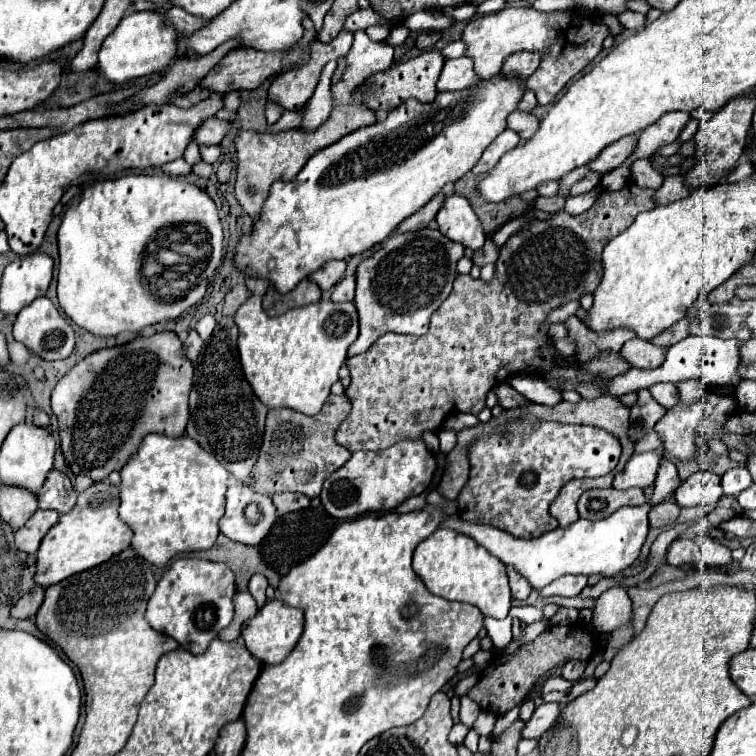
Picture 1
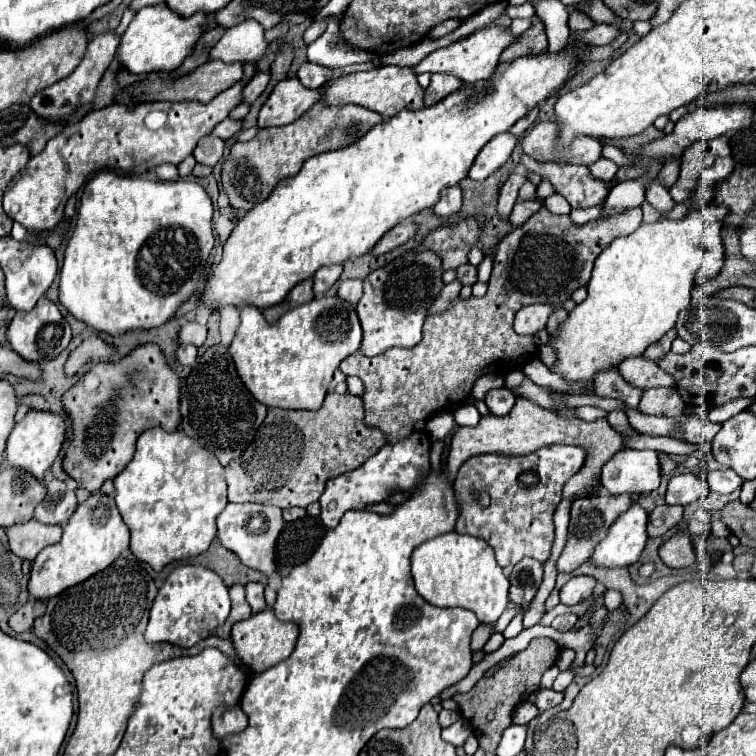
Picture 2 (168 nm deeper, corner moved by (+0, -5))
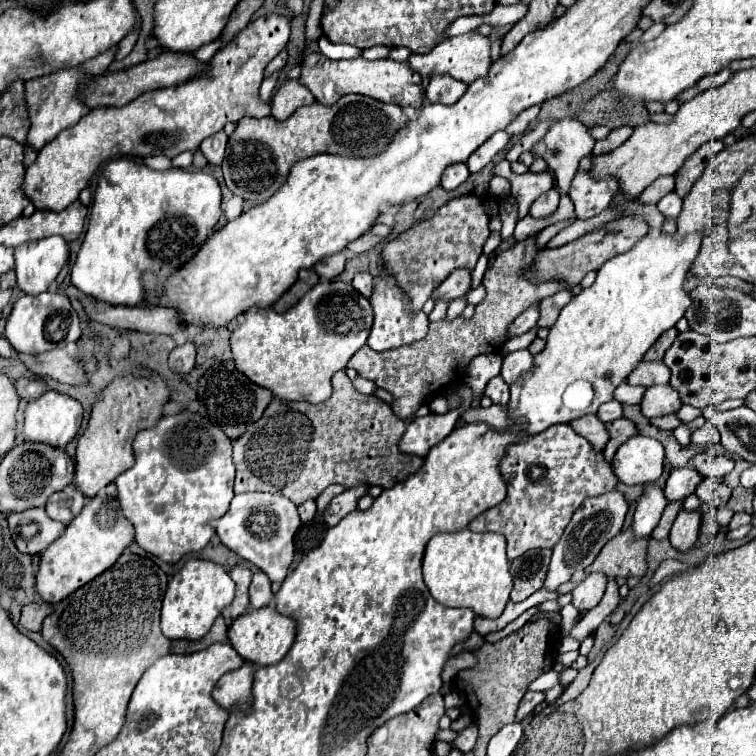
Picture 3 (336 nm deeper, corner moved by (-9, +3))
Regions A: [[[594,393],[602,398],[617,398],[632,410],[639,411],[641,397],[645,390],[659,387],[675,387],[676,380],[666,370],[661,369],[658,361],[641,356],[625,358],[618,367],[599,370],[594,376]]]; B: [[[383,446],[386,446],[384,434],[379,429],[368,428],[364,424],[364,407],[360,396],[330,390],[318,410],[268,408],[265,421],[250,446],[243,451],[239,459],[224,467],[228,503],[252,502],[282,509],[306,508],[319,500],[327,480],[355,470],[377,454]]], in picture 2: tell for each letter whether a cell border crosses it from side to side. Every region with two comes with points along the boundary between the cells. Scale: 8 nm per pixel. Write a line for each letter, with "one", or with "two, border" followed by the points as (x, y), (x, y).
A: two, border (618, 367), (618, 372), (628, 383), (644, 390)
B: one

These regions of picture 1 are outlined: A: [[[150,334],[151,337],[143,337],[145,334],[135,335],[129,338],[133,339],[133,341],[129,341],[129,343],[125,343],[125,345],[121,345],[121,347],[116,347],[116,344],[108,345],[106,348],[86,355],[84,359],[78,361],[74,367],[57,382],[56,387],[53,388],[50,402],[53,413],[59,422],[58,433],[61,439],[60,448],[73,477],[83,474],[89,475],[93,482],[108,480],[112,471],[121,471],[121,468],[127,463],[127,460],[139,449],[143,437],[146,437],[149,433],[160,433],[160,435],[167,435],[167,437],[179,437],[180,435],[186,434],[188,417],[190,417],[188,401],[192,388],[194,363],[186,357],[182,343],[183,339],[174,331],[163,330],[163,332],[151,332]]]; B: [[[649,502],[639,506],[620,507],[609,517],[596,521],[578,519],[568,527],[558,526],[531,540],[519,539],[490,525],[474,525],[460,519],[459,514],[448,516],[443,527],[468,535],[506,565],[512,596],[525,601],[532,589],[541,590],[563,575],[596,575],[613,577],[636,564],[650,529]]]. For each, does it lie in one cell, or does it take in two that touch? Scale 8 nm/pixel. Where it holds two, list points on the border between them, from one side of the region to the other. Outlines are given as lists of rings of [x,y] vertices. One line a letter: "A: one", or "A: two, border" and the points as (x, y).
A: one
B: two, border (507, 569), (511, 567), (519, 572), (532, 588)

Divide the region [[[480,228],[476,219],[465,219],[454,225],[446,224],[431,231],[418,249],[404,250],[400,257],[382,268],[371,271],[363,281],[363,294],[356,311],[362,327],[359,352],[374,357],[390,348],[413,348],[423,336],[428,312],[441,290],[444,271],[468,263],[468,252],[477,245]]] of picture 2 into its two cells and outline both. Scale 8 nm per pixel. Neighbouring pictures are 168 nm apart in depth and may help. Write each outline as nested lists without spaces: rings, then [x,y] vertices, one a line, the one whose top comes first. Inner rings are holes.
[[[465,219],[454,225],[446,224],[431,231],[420,249],[434,250],[442,261],[443,270],[457,269],[468,263],[468,252],[477,245],[480,228],[476,219]]]
[[[407,249],[382,268],[371,271],[363,281],[363,294],[356,311],[362,327],[359,352],[374,357],[390,348],[413,348],[423,336],[428,312],[444,290],[443,266],[439,255],[429,249]]]

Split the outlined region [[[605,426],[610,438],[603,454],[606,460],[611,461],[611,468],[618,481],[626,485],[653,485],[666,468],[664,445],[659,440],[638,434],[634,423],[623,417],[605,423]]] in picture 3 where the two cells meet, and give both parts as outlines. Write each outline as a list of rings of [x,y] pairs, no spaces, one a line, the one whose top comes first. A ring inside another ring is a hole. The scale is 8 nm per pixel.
[[[618,418],[613,420],[611,423],[605,423],[606,429],[610,433],[610,438],[604,447],[603,454],[606,460],[611,461],[618,447],[620,447],[628,438],[636,436],[638,432],[634,427],[634,423],[627,420],[626,418]]]
[[[636,434],[618,447],[611,468],[623,484],[653,485],[666,468],[664,445],[649,436]]]

